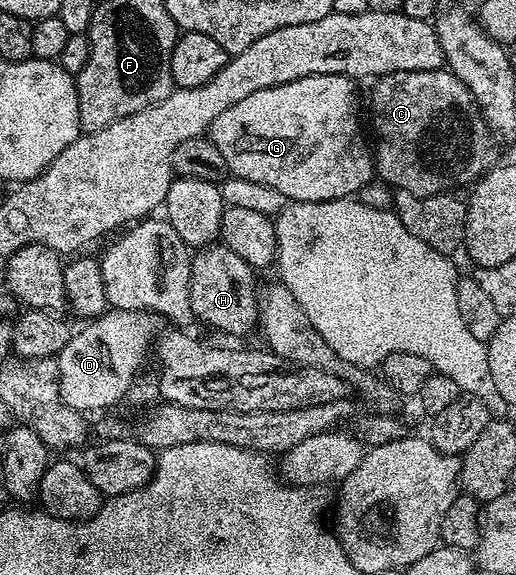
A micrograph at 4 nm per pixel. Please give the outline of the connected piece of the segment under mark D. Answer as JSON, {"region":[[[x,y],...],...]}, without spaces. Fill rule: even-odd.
{"region":[[[109,309],[98,318],[91,319],[80,331],[69,337],[66,348],[58,355],[60,363],[60,395],[71,410],[107,411],[107,406],[120,402],[128,394],[136,369],[150,354],[161,333],[161,319],[144,310],[126,311]]]}

